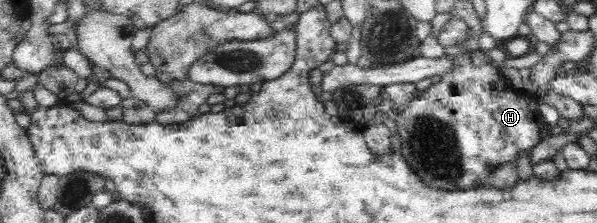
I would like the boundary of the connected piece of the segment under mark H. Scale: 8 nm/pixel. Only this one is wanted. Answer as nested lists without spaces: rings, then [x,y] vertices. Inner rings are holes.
[[[474,51],[470,58],[466,54],[458,56],[456,68],[448,69],[441,76],[442,82],[432,83],[424,91],[416,91],[415,97],[402,105],[395,117],[397,134],[401,138],[401,153],[414,172],[432,188],[456,190],[456,188],[482,187],[488,182],[490,175],[499,164],[514,162],[520,150],[530,152],[530,149],[543,138],[551,137],[558,130],[547,125],[538,111],[536,94],[529,94],[524,89],[513,89],[506,80],[490,66],[490,56],[482,51]]]

